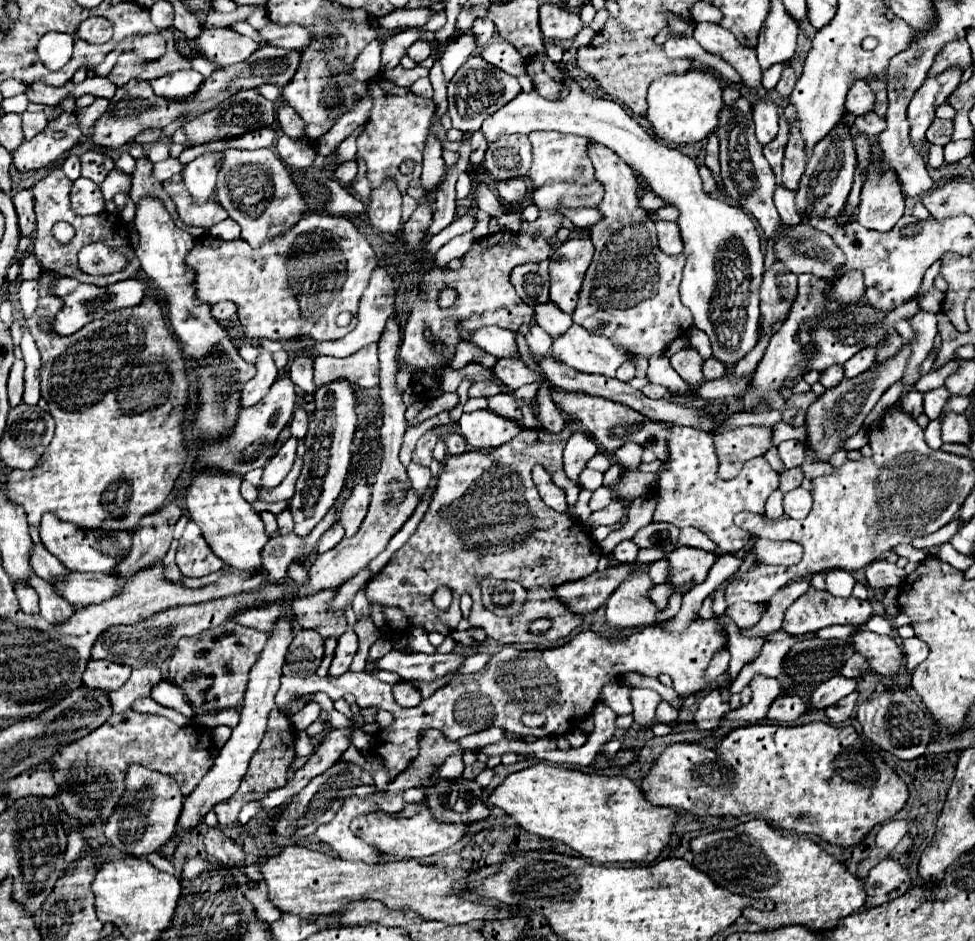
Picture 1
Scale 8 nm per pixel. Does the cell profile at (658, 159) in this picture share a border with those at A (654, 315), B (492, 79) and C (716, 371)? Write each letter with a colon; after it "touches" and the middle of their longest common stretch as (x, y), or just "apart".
A: touches (619, 158)
B: touches (497, 109)
C: touches (720, 360)

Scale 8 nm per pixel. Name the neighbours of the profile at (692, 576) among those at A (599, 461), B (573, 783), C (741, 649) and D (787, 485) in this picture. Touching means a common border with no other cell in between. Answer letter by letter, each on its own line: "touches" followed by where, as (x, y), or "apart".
A: apart
B: apart
C: apart
D: apart

